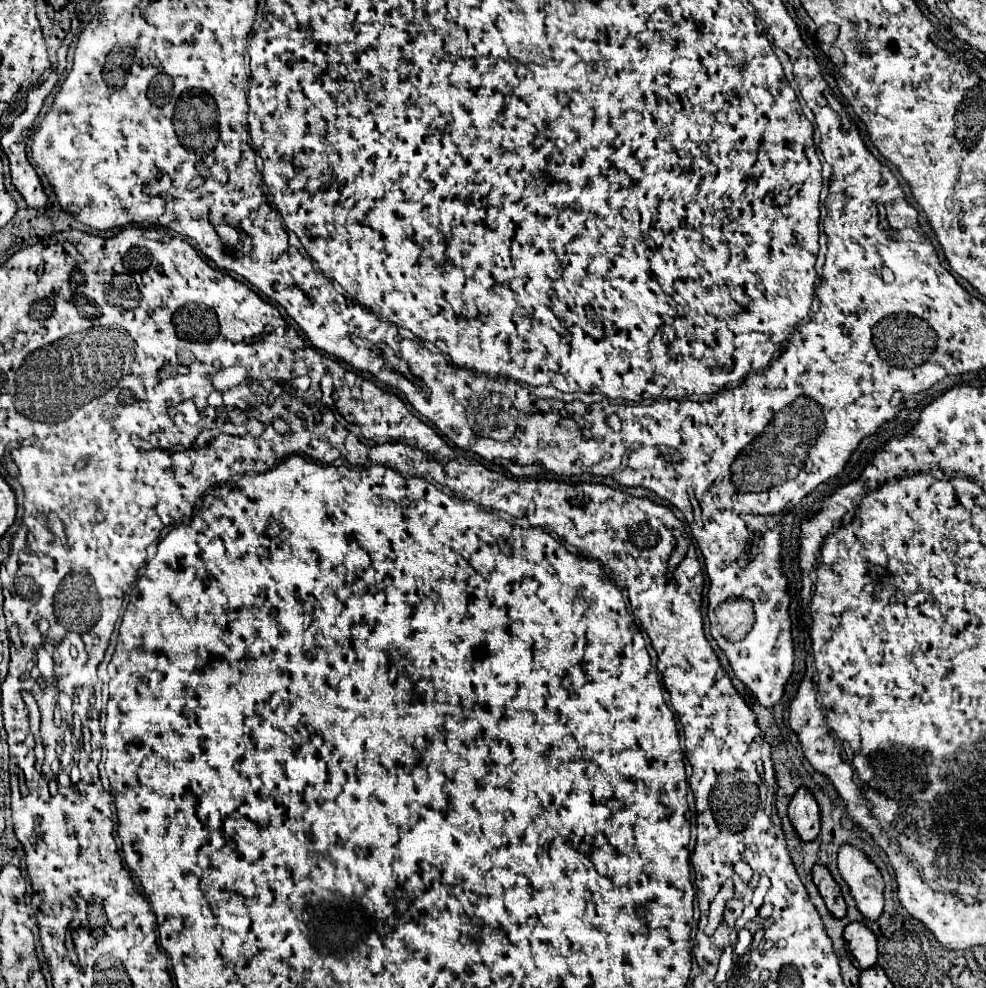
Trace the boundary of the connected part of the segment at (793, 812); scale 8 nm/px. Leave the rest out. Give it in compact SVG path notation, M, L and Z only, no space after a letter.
M798 789L788 805L788 819L802 841L814 841L820 833L818 803L812 799L808 789Z

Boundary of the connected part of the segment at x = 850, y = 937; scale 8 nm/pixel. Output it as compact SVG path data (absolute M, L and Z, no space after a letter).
M850 923L844 929L844 949L854 957L856 963L852 963L858 971L870 969L876 965L878 947L876 947L876 935L864 925L864 923Z

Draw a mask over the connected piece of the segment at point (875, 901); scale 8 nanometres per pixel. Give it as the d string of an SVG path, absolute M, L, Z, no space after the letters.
M844 845L838 851L838 871L864 919L876 921L884 909L884 883L876 865L856 847Z

